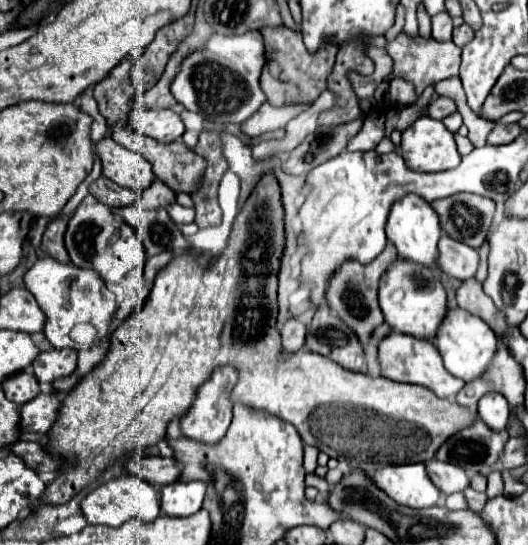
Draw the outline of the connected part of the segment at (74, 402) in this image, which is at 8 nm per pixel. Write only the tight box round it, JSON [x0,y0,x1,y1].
[40,173,474,505]

